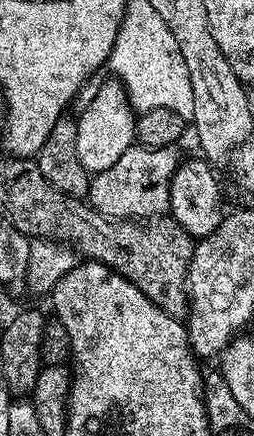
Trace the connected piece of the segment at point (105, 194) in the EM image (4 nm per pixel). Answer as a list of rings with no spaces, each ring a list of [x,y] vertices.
[[[134,143],[130,148],[119,155],[111,167],[102,173],[96,174],[89,182],[88,204],[98,209],[103,216],[114,219],[153,219],[158,215],[169,213],[169,188],[171,179],[175,175],[179,164],[178,150],[168,145],[162,149],[149,149],[146,145]]]

